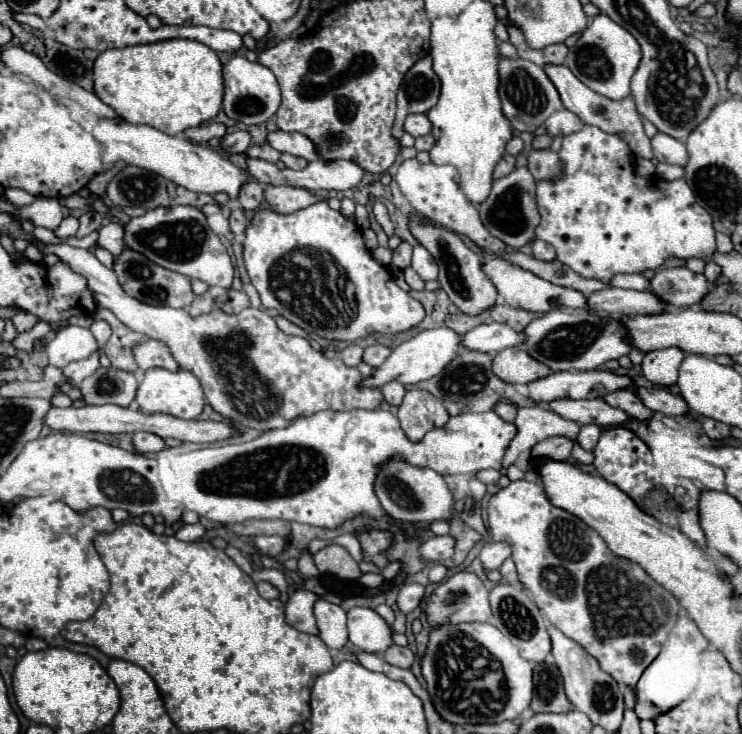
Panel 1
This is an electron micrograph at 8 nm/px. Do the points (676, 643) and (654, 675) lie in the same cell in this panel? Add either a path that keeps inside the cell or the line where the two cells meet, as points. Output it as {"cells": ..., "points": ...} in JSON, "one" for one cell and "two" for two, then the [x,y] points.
{"cells":"one","points":[[672,662]]}

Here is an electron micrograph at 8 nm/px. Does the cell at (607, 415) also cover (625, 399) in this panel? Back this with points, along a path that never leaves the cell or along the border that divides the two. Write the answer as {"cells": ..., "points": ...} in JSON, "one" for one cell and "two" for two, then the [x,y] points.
{"cells":"two","points":[[602,397],[602,399],[605,400],[607,404],[609,404],[609,406],[625,410],[625,412],[629,414],[631,420]]}

